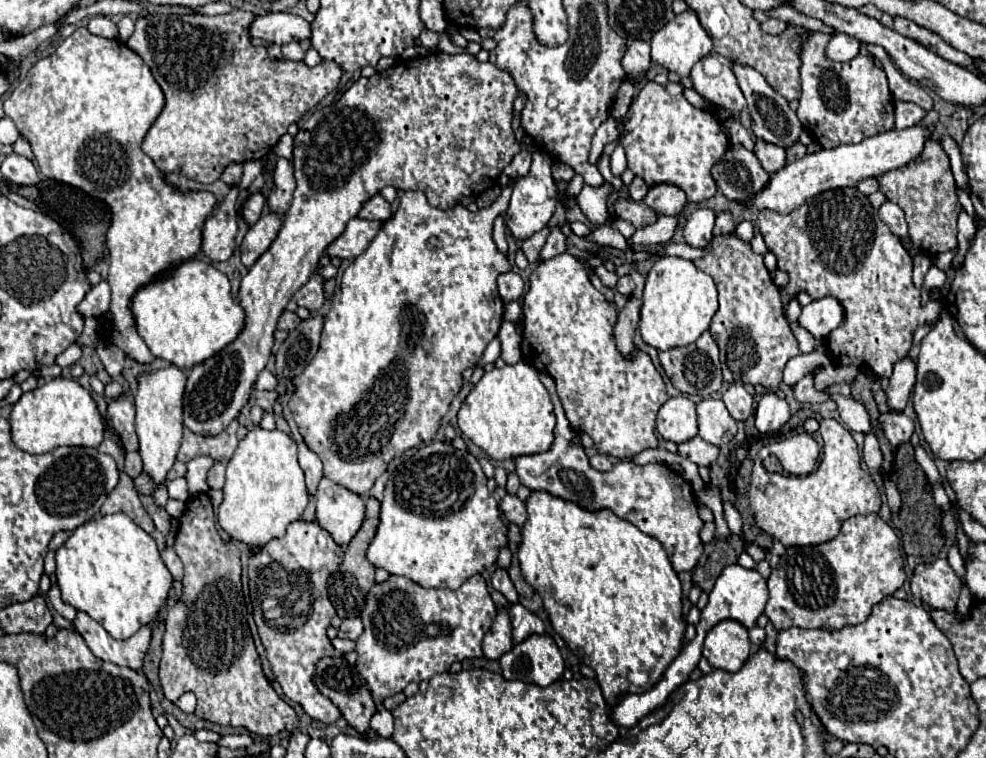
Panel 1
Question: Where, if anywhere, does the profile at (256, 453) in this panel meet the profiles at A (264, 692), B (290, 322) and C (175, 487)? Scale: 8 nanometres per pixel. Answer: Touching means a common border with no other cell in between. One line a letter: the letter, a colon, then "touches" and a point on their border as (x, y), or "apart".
A: touches (217, 524)
B: apart
C: apart

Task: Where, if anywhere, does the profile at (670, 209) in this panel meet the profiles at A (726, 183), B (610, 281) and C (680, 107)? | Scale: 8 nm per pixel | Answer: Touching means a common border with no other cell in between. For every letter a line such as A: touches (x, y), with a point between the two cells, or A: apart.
A: apart
B: apart
C: touches (672, 185)

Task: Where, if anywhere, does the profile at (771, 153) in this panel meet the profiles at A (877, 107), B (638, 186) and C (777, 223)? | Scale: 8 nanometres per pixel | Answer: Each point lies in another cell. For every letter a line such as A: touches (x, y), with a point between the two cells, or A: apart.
A: apart
B: apart
C: apart

